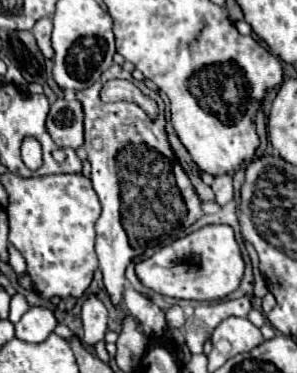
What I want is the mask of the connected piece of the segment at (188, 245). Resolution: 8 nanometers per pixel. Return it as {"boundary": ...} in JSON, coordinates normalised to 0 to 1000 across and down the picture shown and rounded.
{"boundary":[[[690,603],[455,710],[455,737],[495,775],[556,796],[650,807],[731,807],[764,796],[805,769],[818,727],[825,705],[771,603]]]}

